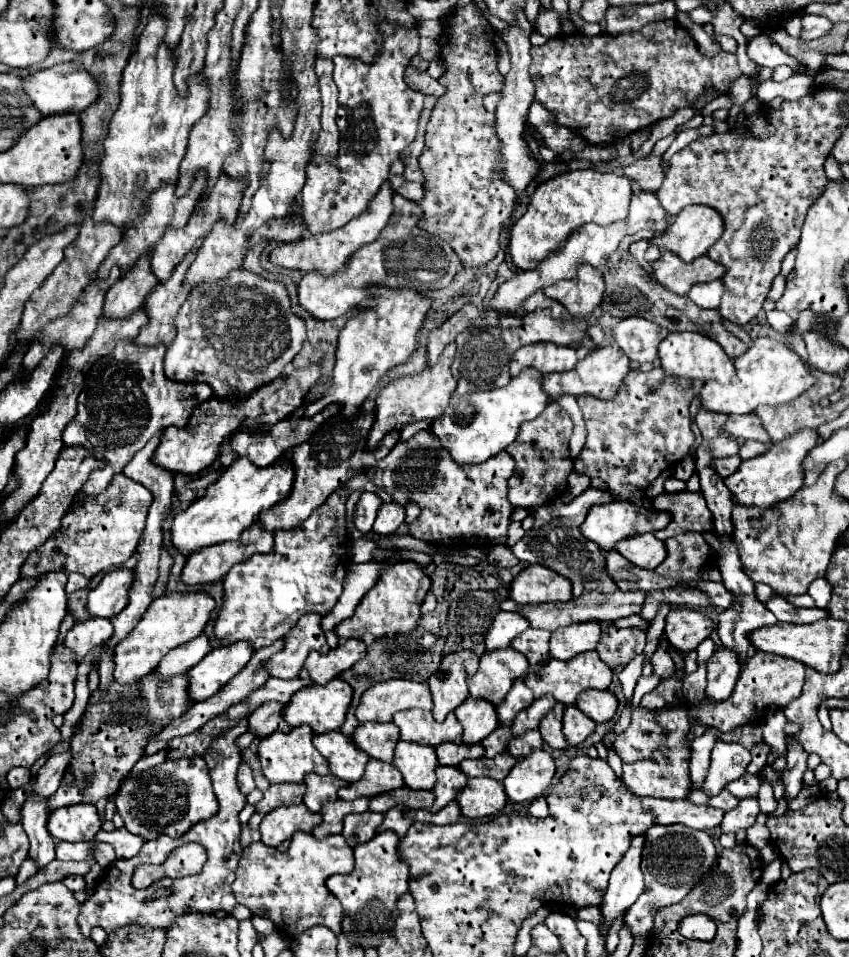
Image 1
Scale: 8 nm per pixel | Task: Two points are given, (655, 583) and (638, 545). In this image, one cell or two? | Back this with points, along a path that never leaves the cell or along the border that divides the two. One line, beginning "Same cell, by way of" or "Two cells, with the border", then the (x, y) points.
Two cells, with the border (615, 549), (619, 554), (621, 554), (623, 558), (626, 558), (626, 561), (630, 562), (630, 565), (638, 566), (638, 569), (654, 570)

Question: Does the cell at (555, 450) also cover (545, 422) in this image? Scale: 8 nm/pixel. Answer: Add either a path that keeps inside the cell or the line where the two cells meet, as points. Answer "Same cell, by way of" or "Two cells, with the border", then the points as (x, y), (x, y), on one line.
Same cell, by way of (556, 449)

